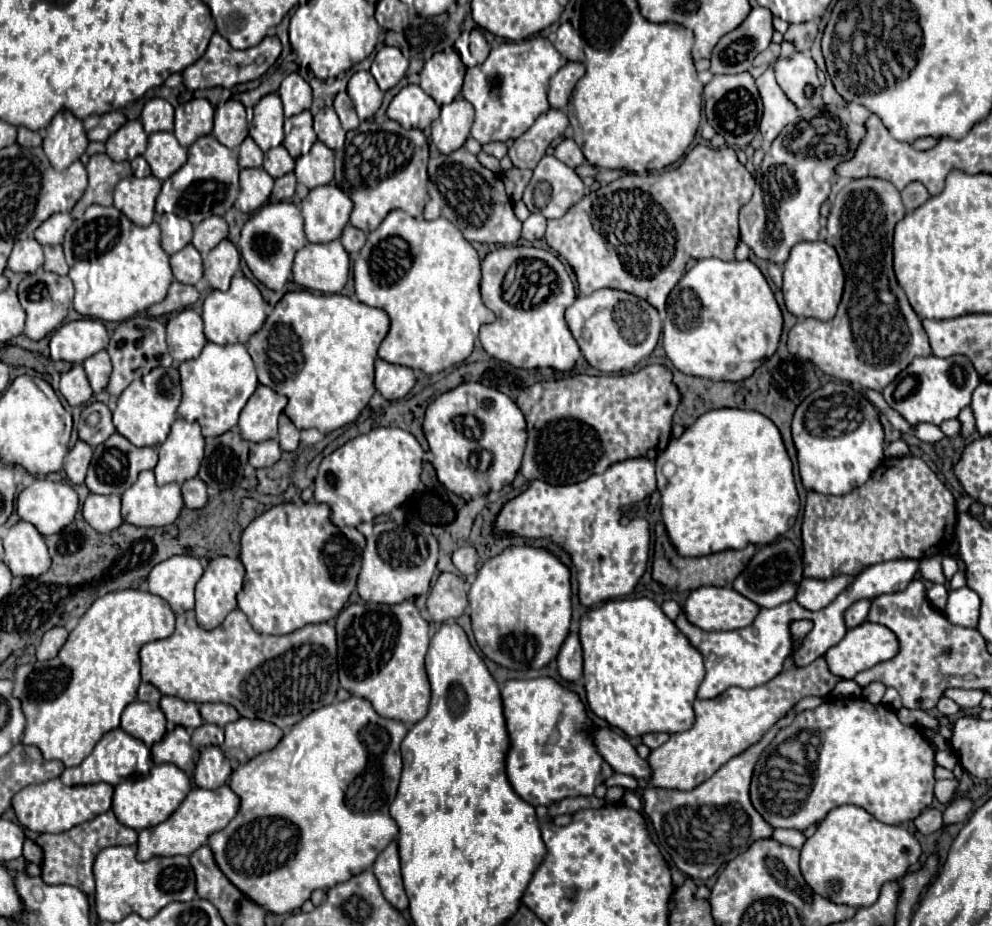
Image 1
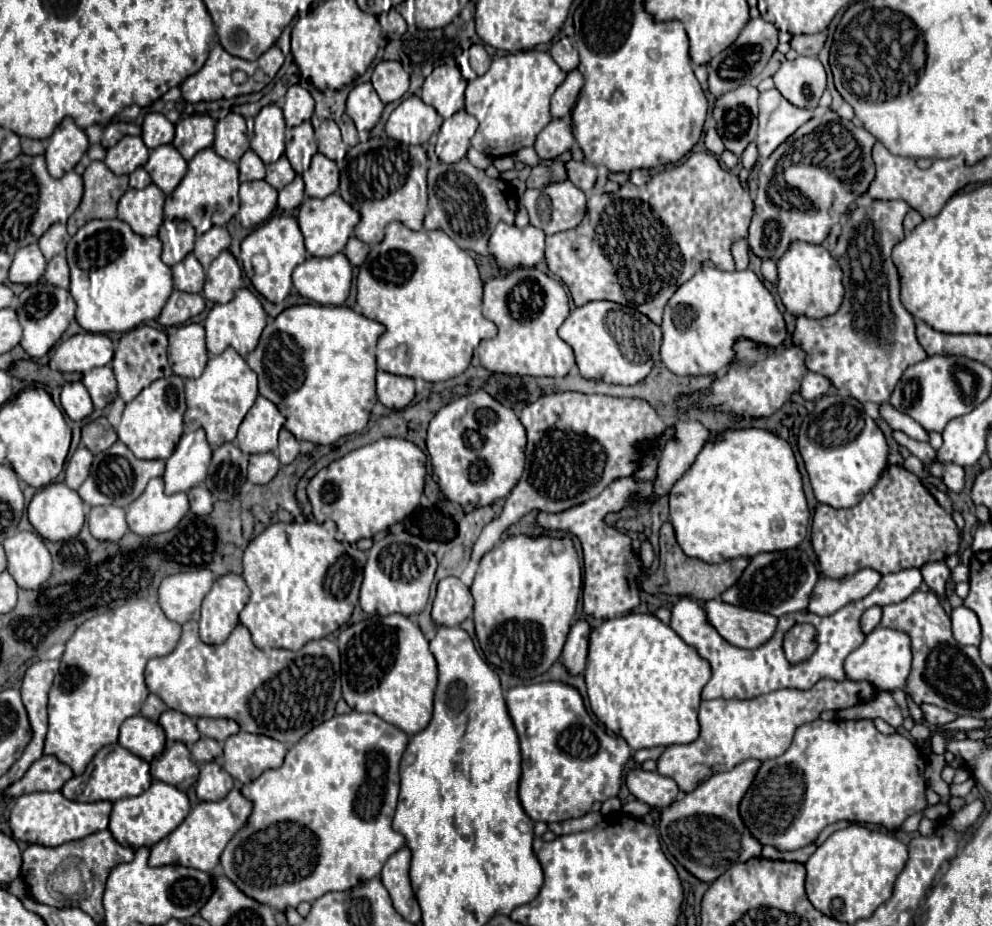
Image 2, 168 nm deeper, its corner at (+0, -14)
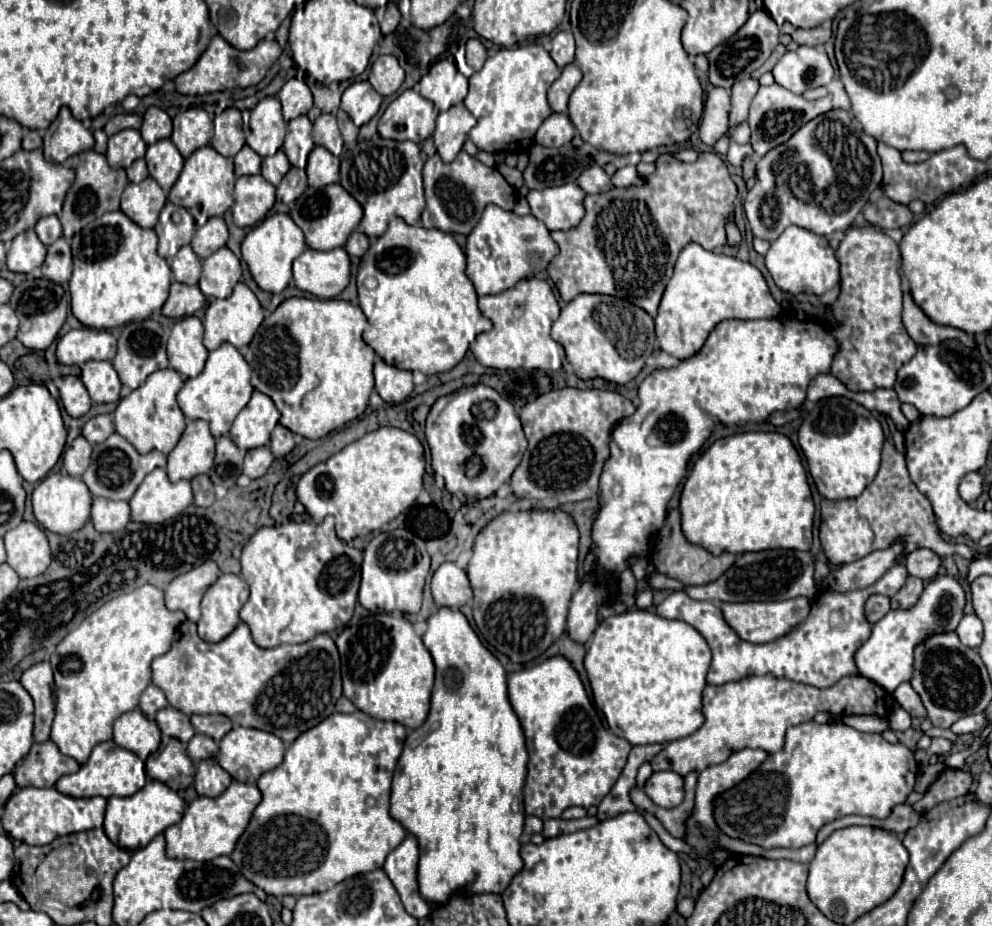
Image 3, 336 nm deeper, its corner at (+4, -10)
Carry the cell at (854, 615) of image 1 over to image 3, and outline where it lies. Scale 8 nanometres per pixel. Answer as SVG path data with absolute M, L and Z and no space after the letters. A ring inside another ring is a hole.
M871 595L867 605L865 605L865 613L867 613L867 619L871 623L877 623L881 617L885 617L889 611L891 611L891 599L885 597L885 595Z

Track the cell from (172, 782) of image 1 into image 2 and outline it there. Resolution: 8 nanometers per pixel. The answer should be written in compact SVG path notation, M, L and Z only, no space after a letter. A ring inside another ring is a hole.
M153 781L149 791L113 803L109 831L123 847L133 847L133 849L143 845L153 847L157 841L167 837L185 819L187 813L189 813L189 797L183 791L165 781Z

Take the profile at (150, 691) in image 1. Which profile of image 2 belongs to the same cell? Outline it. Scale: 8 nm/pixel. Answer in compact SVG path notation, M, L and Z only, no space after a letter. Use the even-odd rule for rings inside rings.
M149 695L141 707L141 715L147 717L149 721L157 721L161 717L161 713L167 709L167 705L157 697L157 695Z

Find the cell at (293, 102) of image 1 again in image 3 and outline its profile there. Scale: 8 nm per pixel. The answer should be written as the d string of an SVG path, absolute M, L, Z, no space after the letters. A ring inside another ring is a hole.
M289 79L277 93L277 99L283 105L283 117L287 121L305 115L313 107L313 95L309 87L299 79Z

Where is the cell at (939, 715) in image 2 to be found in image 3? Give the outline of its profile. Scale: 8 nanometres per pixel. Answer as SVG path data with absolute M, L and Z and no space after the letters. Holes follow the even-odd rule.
M901 683L893 691L893 699L911 715L911 717L925 717L925 707L919 699L919 695L913 691L911 683Z

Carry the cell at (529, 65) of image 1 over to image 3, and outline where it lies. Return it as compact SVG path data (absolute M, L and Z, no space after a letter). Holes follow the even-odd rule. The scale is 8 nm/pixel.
M541 45L499 49L489 57L483 69L469 77L469 95L463 101L477 117L477 125L469 131L469 139L477 149L489 153L525 153L531 147L539 125L551 115L547 89L559 75L561 69Z

